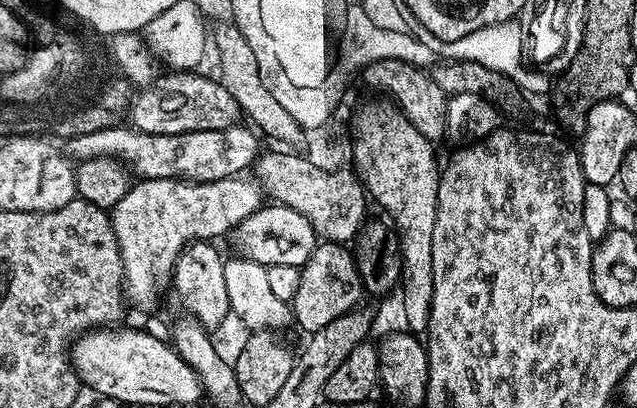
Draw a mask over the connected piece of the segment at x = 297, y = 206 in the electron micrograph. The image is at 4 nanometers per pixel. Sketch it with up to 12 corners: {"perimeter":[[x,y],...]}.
{"perimeter":[[264,150],[254,178],[268,200],[346,244],[365,192],[350,170],[326,171]]}

